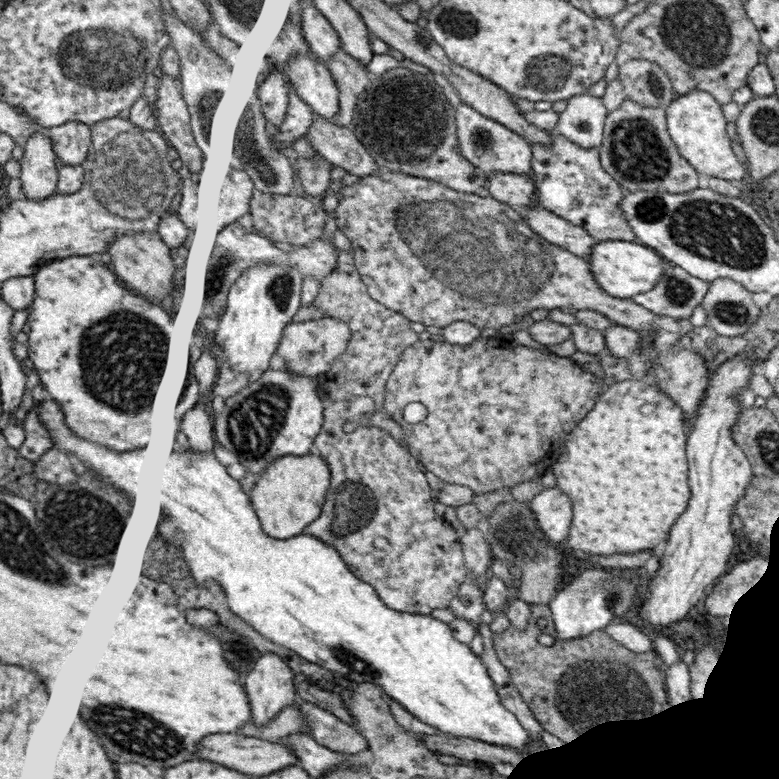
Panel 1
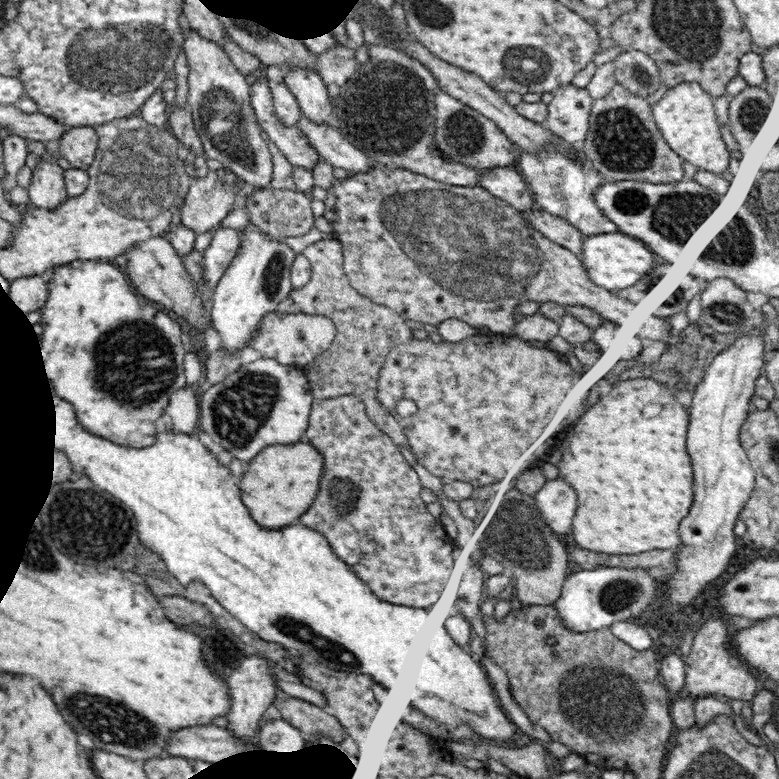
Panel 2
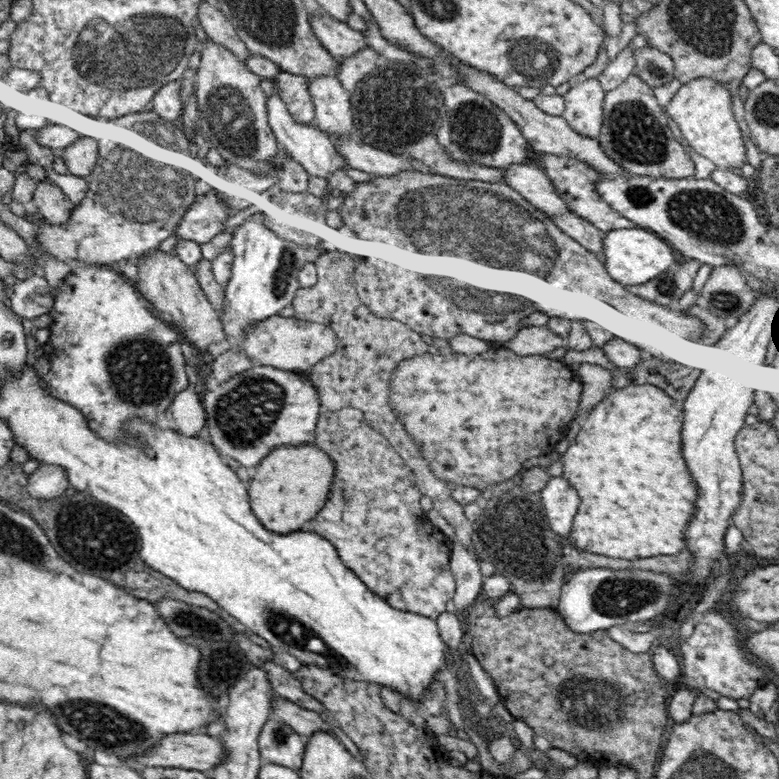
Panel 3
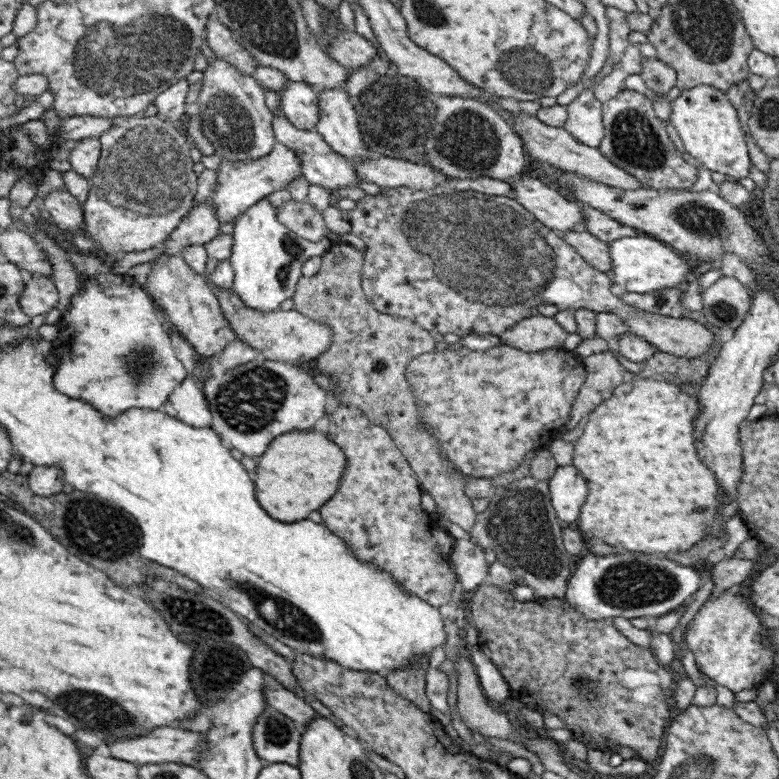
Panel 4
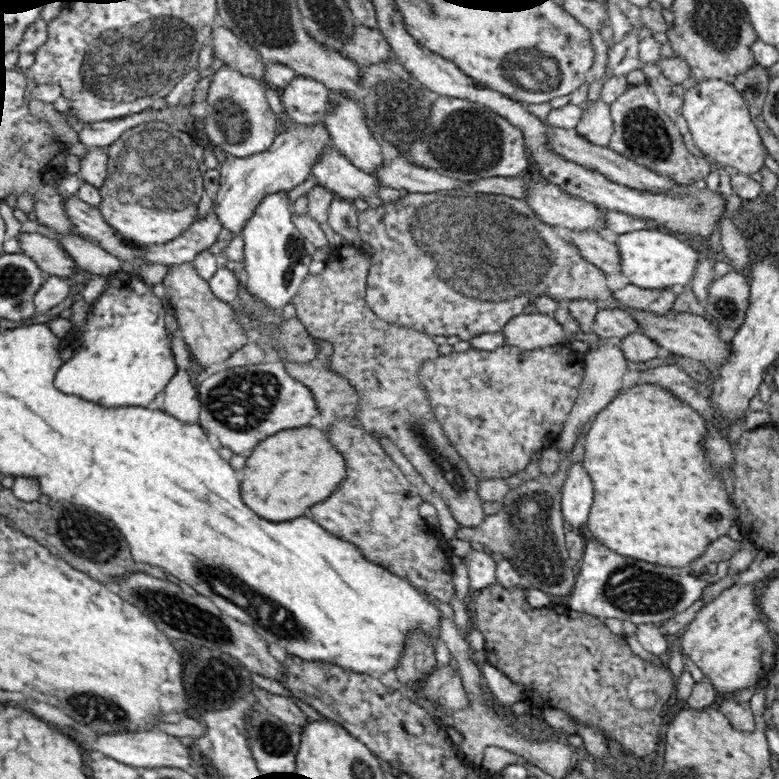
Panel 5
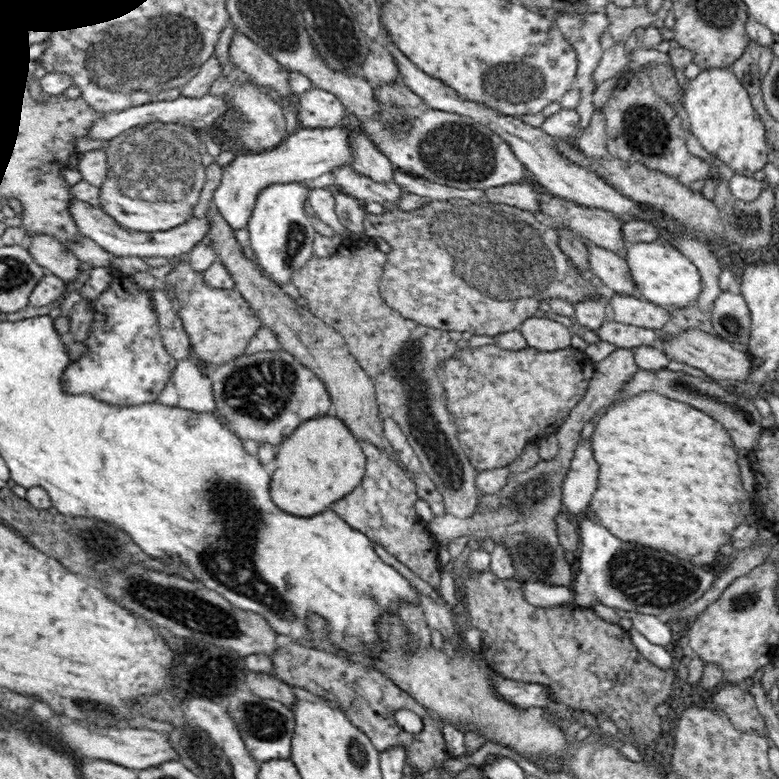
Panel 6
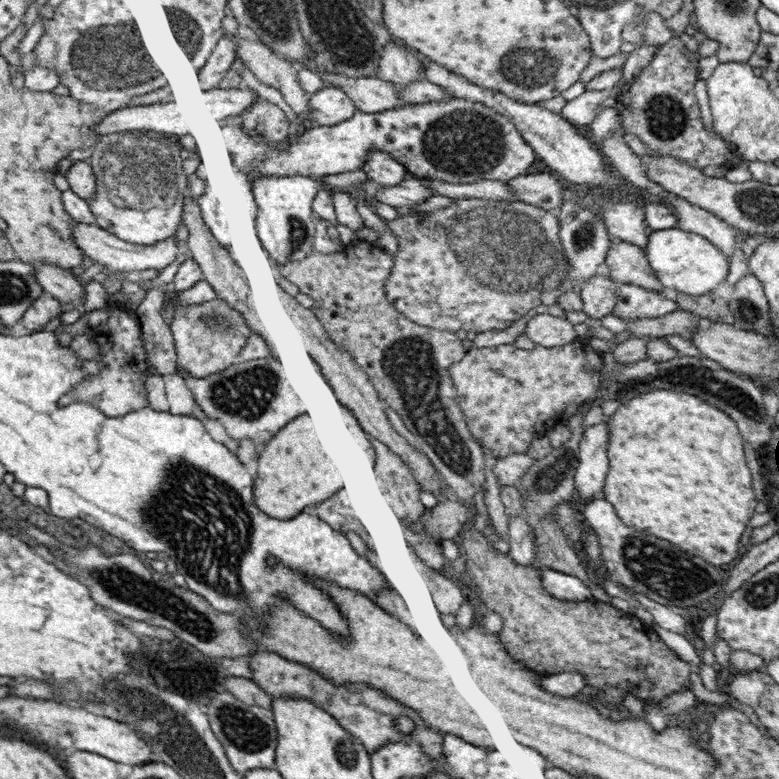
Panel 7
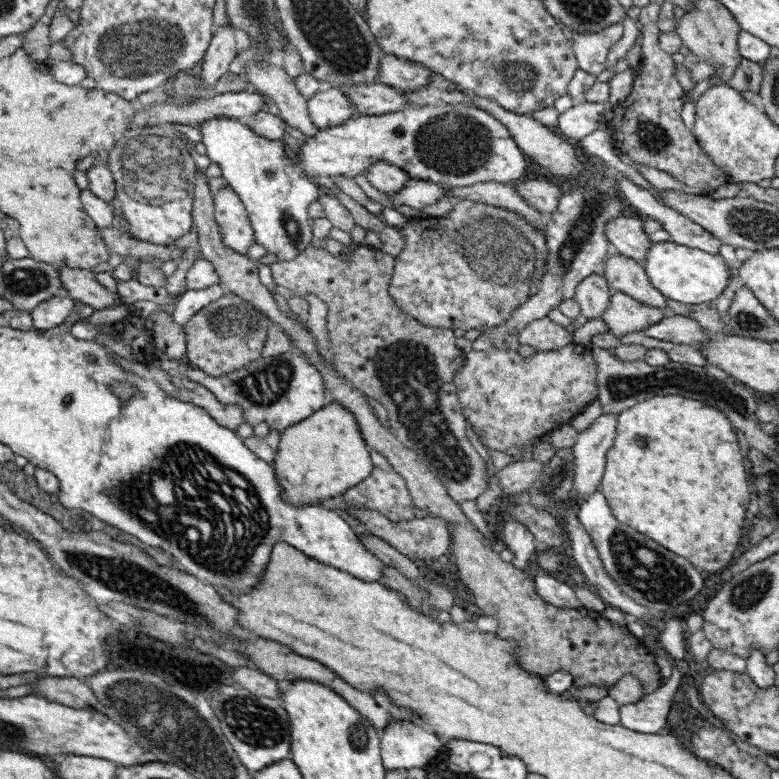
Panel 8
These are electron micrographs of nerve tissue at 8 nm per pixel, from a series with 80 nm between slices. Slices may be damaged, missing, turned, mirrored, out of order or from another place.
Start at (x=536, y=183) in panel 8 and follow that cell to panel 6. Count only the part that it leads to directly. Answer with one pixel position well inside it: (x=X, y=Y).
(x=520, y=195)

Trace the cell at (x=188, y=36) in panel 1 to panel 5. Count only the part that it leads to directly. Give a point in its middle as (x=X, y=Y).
(x=245, y=125)

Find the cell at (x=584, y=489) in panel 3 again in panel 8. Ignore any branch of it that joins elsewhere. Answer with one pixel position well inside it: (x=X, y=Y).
(x=675, y=472)

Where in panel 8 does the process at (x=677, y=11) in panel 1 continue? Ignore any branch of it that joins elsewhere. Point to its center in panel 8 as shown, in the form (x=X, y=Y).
(x=708, y=29)

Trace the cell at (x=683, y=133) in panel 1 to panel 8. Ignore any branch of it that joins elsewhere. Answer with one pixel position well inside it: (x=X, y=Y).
(x=736, y=135)

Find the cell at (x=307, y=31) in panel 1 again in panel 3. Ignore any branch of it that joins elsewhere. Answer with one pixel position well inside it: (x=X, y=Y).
(x=340, y=41)

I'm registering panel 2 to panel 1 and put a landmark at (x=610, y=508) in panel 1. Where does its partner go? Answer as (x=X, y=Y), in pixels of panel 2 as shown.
(x=608, y=508)

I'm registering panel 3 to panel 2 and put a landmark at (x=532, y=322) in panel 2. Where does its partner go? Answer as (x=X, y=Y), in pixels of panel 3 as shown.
(x=535, y=334)

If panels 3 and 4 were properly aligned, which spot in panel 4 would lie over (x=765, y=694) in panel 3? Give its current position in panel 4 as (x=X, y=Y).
(x=766, y=691)

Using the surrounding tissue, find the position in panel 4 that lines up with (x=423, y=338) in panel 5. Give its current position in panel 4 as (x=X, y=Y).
(x=428, y=336)

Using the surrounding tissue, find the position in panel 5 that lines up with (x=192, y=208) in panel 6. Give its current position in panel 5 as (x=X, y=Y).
(x=194, y=217)

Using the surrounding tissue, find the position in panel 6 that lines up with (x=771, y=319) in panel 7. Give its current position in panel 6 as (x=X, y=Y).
(x=761, y=335)

